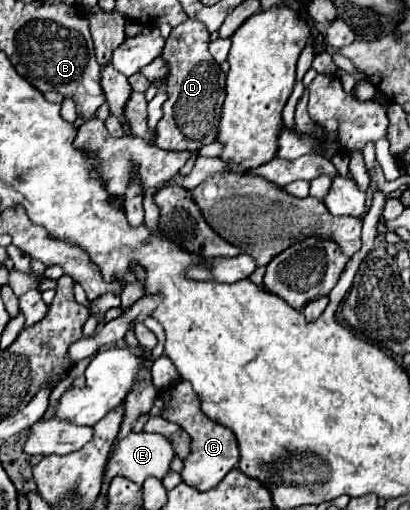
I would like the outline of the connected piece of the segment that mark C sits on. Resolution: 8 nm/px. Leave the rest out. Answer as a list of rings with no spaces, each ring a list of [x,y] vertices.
[[[179,380],[177,384],[173,384],[173,388],[167,388],[163,392],[159,392],[159,398],[163,400],[163,410],[161,416],[177,426],[181,426],[193,446],[191,446],[191,454],[189,458],[183,460],[183,470],[181,470],[181,480],[189,486],[193,486],[199,492],[211,490],[215,488],[229,470],[233,470],[239,462],[239,448],[237,448],[237,440],[233,436],[233,432],[227,426],[221,426],[219,422],[213,422],[211,418],[201,412],[199,408],[199,398],[195,396],[191,384],[187,380]]]

